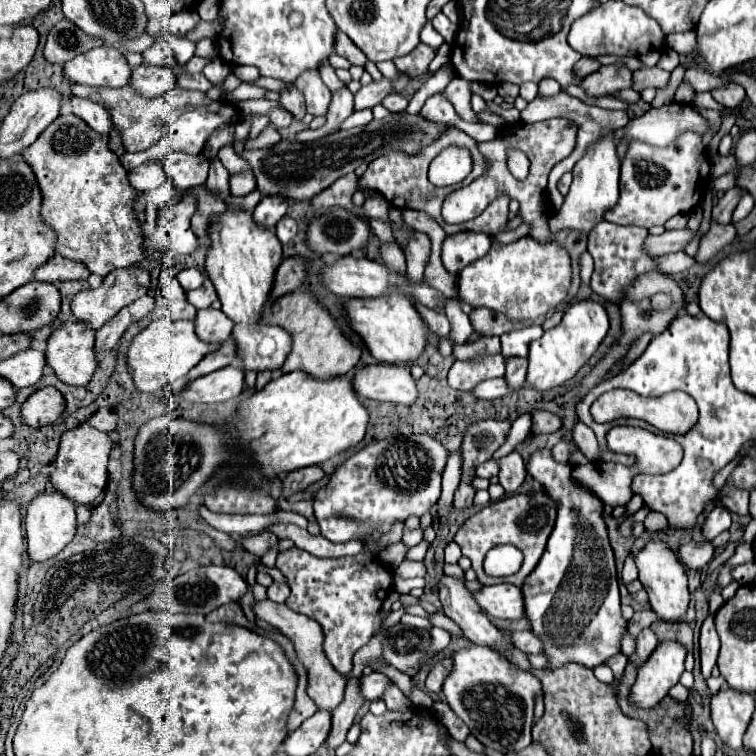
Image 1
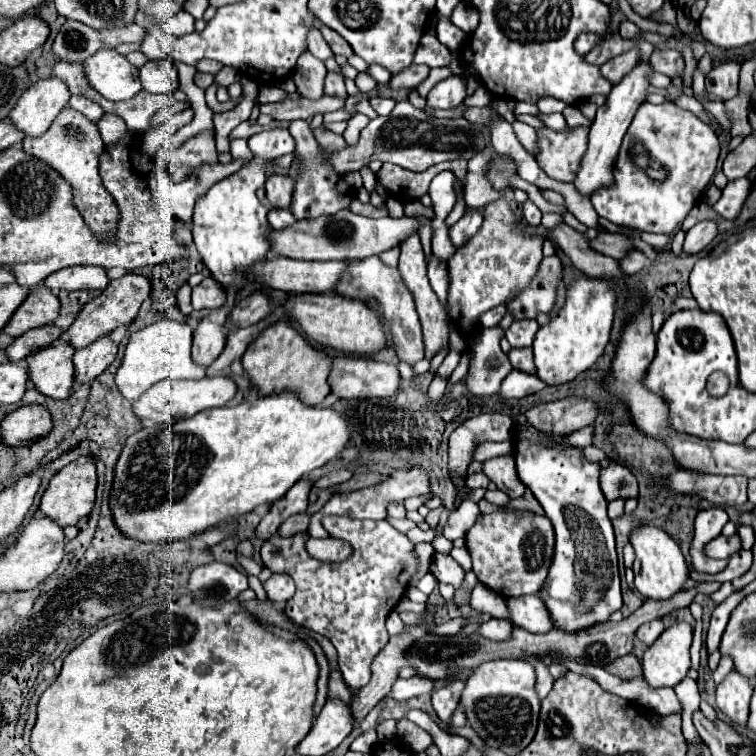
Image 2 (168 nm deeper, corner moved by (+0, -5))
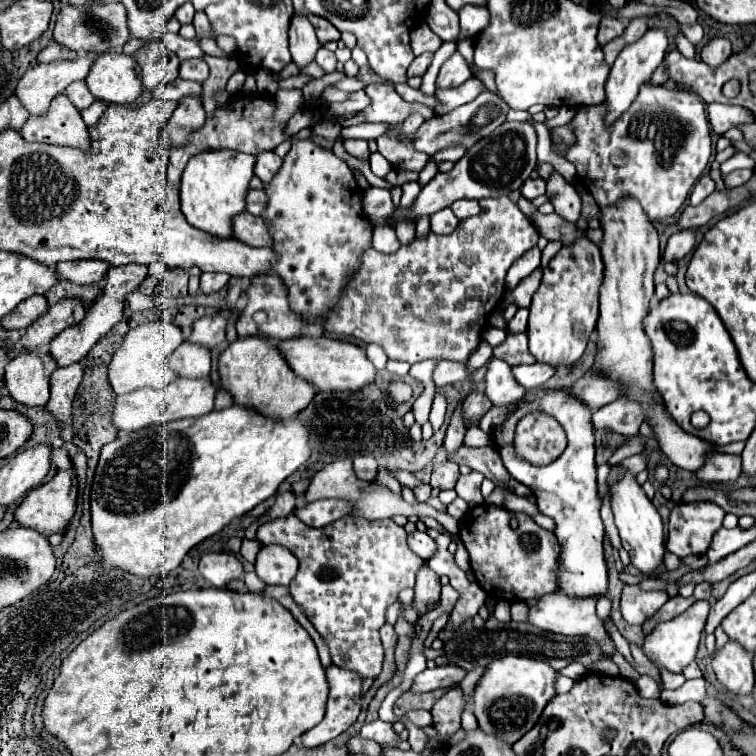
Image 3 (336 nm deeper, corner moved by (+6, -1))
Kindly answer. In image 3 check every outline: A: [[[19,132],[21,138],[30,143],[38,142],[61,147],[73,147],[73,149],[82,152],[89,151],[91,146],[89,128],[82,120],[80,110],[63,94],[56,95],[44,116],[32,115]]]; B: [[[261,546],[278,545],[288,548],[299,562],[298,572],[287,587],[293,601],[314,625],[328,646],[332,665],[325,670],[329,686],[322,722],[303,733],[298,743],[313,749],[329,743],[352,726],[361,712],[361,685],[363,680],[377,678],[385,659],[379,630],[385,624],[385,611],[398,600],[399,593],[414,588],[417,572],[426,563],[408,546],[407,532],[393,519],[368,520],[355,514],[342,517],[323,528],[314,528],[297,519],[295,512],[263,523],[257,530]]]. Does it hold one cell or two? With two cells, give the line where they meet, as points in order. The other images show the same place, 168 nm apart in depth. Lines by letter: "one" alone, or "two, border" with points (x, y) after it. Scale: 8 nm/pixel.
A: one
B: two, border (332, 664), (354, 671), (362, 680)

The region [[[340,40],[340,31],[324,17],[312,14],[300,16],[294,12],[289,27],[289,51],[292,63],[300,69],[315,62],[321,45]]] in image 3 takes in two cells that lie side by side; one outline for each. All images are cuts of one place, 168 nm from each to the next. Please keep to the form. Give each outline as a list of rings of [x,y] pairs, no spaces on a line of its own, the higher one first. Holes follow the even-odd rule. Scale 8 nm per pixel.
[[[294,12],[289,27],[289,51],[292,63],[304,69],[315,62],[315,58],[322,44],[319,43],[314,26],[307,16],[300,16]]]
[[[308,14],[308,21],[314,26],[317,39],[320,44],[326,44],[328,42],[338,42],[341,40],[341,34],[330,21],[324,19],[324,17],[318,17],[318,15]]]

